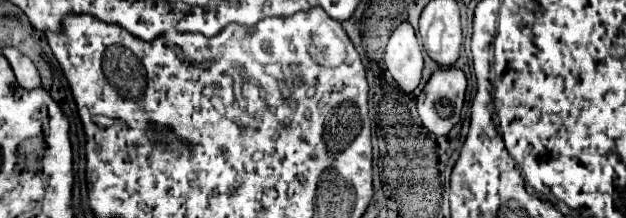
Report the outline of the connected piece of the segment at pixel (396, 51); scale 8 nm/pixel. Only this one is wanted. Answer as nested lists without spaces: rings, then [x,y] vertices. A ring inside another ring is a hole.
[[[403,20],[393,30],[385,50],[385,64],[403,92],[413,92],[417,88],[423,70],[423,56],[411,22]]]

